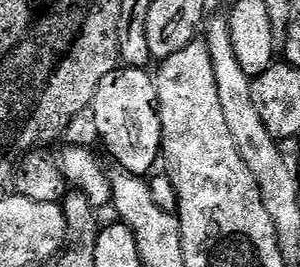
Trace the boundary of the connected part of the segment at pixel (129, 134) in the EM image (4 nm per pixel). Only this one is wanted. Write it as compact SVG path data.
M126 65L108 73L108 77L104 77L94 91L92 112L94 111L94 127L98 130L107 153L122 166L119 168L127 175L146 177L153 169L154 162L157 164L160 159L159 148L155 146L160 128L156 100L147 84L146 87L142 84L140 68L138 65Z

